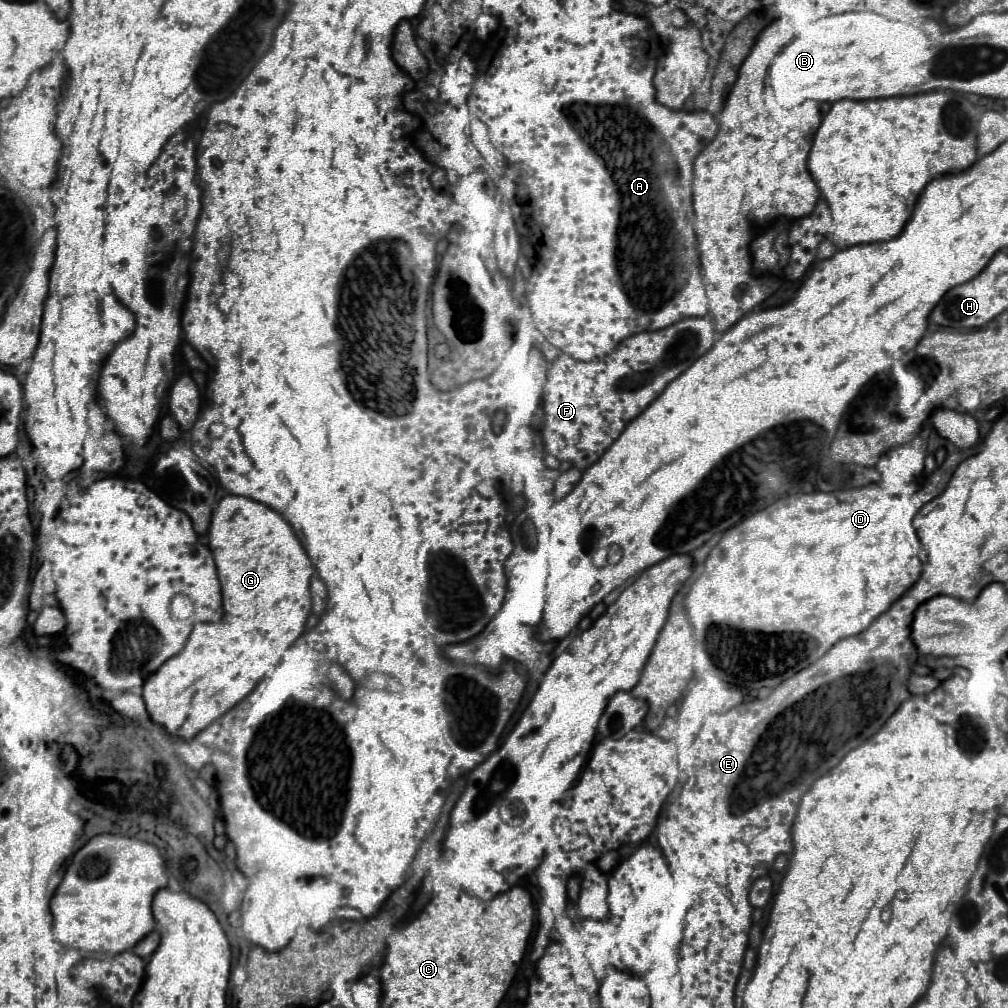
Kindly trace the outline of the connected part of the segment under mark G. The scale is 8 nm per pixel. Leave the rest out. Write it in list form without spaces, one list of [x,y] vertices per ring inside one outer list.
[[[225,496],[211,518],[209,548],[221,580],[225,618],[221,624],[197,624],[185,648],[169,658],[143,684],[143,698],[151,720],[163,726],[169,734],[187,740],[205,730],[255,688],[255,682],[261,680],[271,662],[279,662],[269,658],[279,656],[279,652],[287,650],[303,634],[307,616],[311,614],[309,580],[313,576],[313,564],[289,522],[273,508],[245,496]]]

